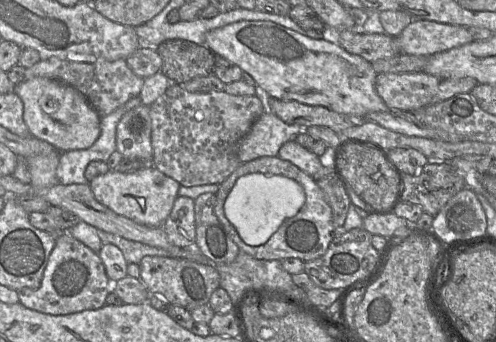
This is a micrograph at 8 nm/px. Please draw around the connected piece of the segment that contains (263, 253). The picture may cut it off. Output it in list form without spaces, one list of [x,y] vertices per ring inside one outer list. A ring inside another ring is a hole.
[[[263,156],[251,161],[241,163],[220,185],[216,193],[214,213],[225,230],[229,233],[233,242],[241,252],[259,260],[284,260],[288,258],[298,258],[303,262],[315,260],[327,251],[331,241],[337,235],[338,229],[333,224],[332,210],[327,203],[324,193],[315,180],[300,170],[289,161],[281,159],[279,156]],[[252,173],[261,173],[265,176],[284,176],[298,182],[305,191],[306,200],[299,212],[283,221],[277,231],[269,240],[260,246],[250,246],[239,236],[235,227],[227,219],[224,212],[225,200],[233,188],[238,178]]]

